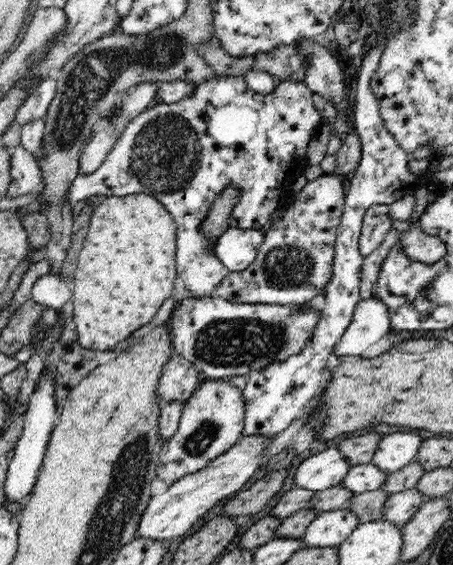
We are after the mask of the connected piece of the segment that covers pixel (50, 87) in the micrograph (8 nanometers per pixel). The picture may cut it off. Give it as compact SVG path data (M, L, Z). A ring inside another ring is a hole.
M37 80L33 85L33 91L20 105L16 120L21 124L31 123L33 120L43 120L47 115L49 105L56 96L56 82L54 80Z

